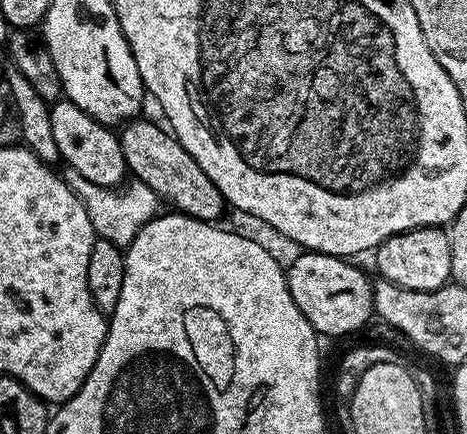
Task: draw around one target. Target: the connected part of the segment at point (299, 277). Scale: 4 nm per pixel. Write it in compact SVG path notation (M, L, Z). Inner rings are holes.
M305 251L294 261L288 264L285 280L291 289L291 297L295 297L295 305L307 317L307 321L312 325L318 336L325 335L349 335L352 331L357 331L370 318L374 318L373 309L373 283L359 268L356 262L339 255L324 255L318 251Z

